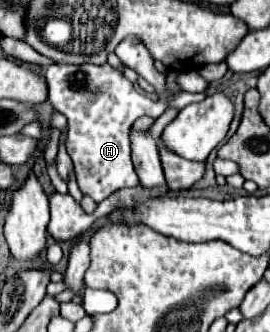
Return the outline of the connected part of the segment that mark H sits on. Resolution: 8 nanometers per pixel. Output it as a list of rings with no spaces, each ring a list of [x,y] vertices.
[[[52,63],[44,77],[48,85],[48,101],[68,119],[66,149],[74,163],[80,191],[88,193],[98,203],[120,187],[138,185],[138,177],[130,159],[128,131],[132,123],[144,115],[158,119],[166,111],[168,99],[148,99],[134,89],[134,85],[124,77],[120,69],[108,63]]]

